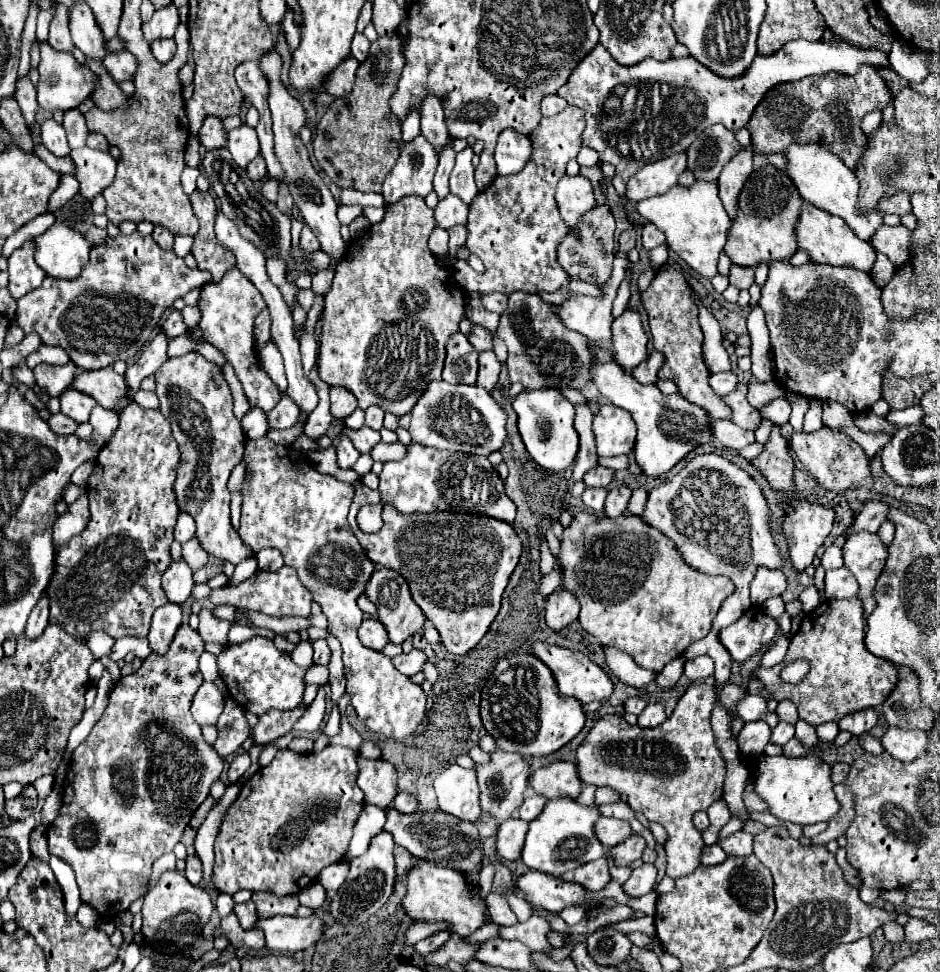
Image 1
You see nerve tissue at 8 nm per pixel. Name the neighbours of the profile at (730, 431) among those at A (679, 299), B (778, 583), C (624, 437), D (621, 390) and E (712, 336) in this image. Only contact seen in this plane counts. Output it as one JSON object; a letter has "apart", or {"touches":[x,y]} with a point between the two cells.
{"A":{"touches":[719,418]},"B":"apart","C":"apart","D":{"touches":[710,427]},"E":"apart"}

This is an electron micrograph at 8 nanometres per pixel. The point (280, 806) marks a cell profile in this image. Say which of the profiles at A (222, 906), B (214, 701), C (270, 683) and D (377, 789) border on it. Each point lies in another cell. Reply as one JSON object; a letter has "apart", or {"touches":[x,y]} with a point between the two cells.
{"A":{"touches":[224,893]},"B":"apart","C":"apart","D":{"touches":[356,780]}}

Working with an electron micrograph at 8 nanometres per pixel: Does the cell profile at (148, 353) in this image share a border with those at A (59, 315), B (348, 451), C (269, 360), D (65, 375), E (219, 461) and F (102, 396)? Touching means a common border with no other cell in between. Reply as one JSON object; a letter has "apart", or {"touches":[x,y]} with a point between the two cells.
{"A":{"touches":[143,347]},"B":"apart","C":"apart","D":"apart","E":{"touches":[160,365]},"F":{"touches":[126,393]}}

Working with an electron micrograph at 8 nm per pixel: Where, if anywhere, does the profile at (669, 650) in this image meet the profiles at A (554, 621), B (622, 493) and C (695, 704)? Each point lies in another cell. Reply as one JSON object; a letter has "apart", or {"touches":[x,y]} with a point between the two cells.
{"A":{"touches":[576,599]},"B":{"touches":[615,517]},"C":"apart"}

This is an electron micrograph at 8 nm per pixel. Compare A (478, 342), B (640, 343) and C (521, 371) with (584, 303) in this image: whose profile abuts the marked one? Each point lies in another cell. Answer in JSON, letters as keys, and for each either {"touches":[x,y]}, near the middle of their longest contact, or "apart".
{"A":"apart","B":{"touches":[611,337]},"C":{"touches":[565,325]}}

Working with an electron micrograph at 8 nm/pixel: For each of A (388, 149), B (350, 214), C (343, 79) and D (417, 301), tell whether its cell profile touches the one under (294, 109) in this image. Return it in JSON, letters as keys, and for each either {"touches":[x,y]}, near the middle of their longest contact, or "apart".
{"A":{"touches":[323,174]},"B":{"touches":[336,215]},"C":"apart","D":{"touches":[343,257]}}

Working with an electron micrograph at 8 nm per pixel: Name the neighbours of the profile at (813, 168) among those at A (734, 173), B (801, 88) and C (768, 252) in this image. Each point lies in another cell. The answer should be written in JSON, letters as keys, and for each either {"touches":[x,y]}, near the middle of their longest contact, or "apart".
{"A":"apart","B":{"touches":[825,148]},"C":{"touches":[794,185]}}

